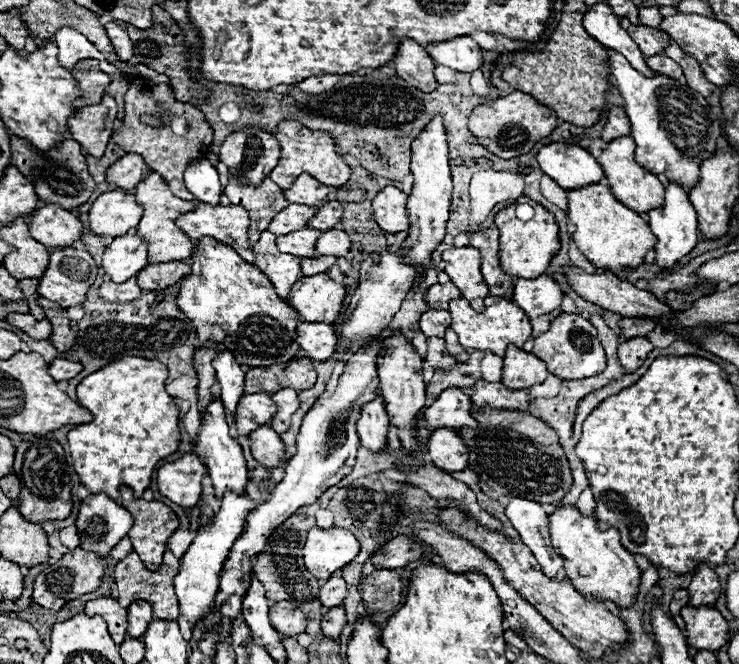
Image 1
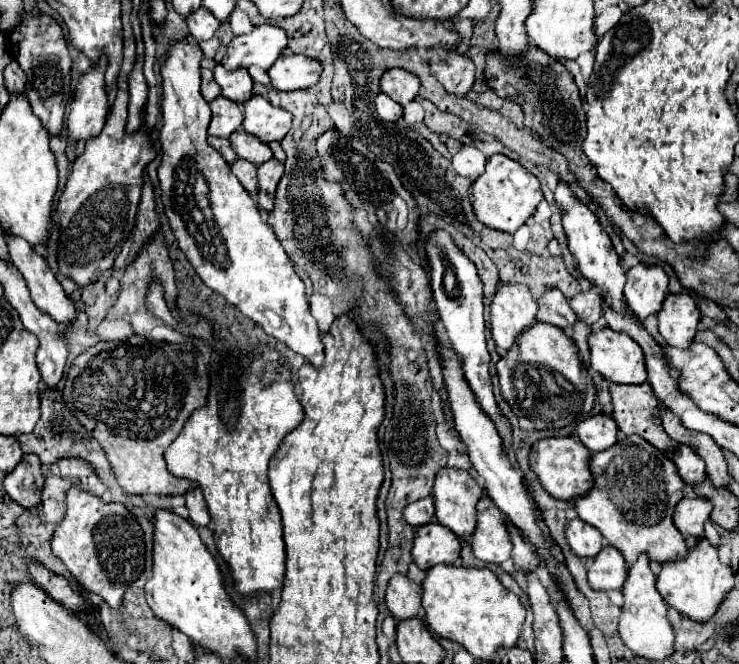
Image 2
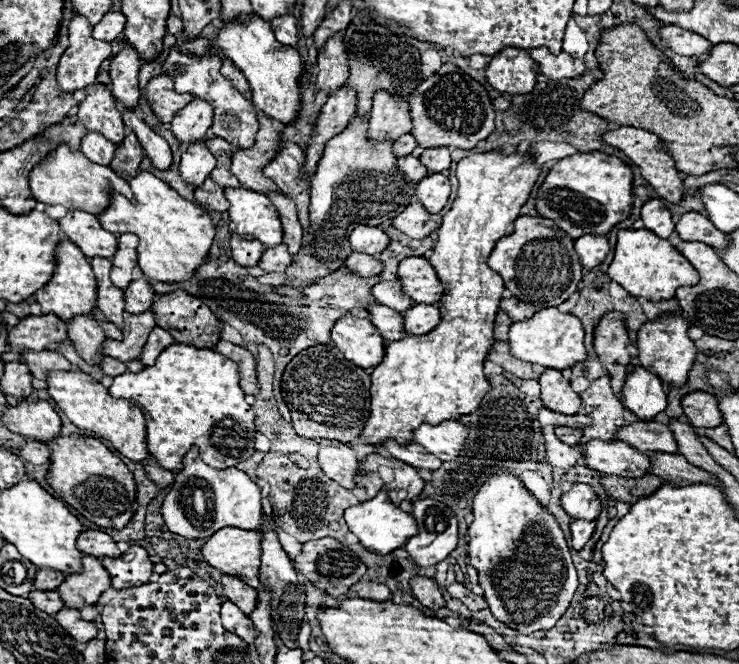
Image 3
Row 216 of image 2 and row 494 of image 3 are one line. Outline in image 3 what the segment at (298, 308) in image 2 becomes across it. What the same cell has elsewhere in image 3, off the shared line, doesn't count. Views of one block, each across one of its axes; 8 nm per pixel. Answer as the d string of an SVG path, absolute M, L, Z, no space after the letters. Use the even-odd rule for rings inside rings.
M198 448L184 456L184 468L176 474L172 490L162 502L162 516L170 532L184 538L210 538L226 526L256 530L262 524L262 494L260 486L242 470L216 470L200 460Z

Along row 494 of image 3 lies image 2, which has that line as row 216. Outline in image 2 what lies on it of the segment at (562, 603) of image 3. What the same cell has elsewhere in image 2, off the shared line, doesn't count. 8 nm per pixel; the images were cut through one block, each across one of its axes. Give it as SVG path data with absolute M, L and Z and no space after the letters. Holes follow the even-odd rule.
M494 154L492 158L488 158L484 174L478 176L478 180L472 184L472 198L474 214L482 224L500 232L514 234L536 212L536 206L540 204L544 194L538 178L532 172L504 154Z

